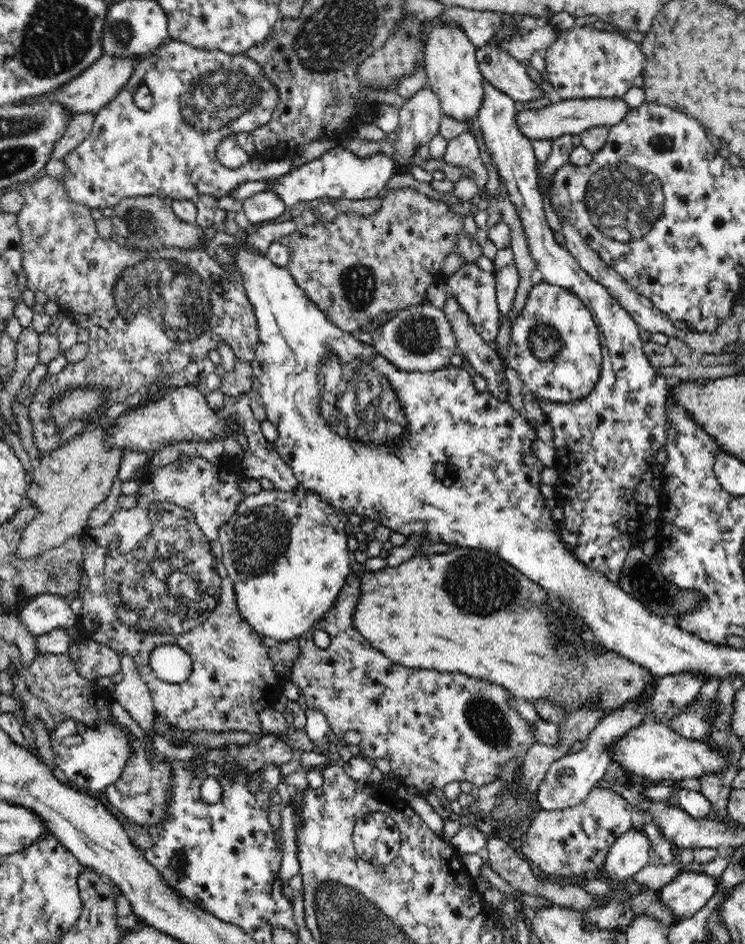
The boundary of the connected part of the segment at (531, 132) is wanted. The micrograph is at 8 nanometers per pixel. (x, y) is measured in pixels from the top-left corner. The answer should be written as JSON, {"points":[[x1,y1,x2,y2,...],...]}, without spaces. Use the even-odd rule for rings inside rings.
{"points":[[623,97,610,98,577,98,553,102,539,109,524,109,516,112,516,125,520,127,522,136,528,140,555,139,563,134,580,134,592,127,609,127,620,122,629,110]]}

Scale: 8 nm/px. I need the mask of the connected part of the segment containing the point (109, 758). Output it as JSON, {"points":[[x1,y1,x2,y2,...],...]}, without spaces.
{"points":[[64,718,50,732,51,747,54,750,54,762,64,771,69,784,75,788,88,788,103,791,107,786,120,780,124,768,128,766,128,742,122,730,108,724,88,726,74,718]]}

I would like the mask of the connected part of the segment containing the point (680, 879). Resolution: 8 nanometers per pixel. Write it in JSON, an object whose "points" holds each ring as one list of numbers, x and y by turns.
{"points":[[686,872,670,880,657,893,659,894,659,901,672,911,675,918,687,919,708,904,718,885,718,880,711,878,705,873]]}

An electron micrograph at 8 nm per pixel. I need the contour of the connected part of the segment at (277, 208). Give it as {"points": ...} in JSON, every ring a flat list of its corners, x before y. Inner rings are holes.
{"points":[[273,191,258,192,243,202,246,218,253,225,257,222,272,221,286,210,285,202]]}

